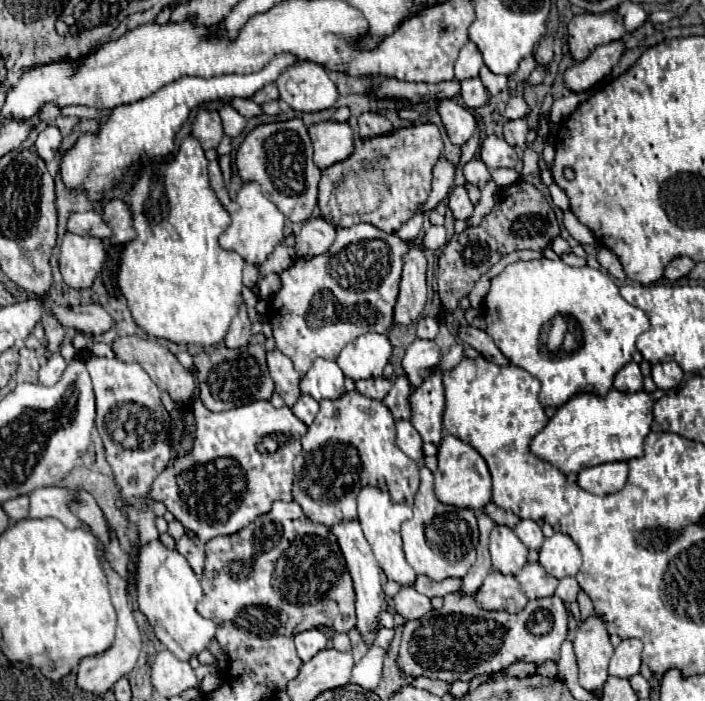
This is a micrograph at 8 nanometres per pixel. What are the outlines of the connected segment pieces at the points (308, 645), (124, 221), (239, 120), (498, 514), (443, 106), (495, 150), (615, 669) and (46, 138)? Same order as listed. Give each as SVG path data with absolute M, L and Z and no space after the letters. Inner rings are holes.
M317 628L295 634L295 648L297 648L297 654L303 662L309 662L325 646L327 646L327 638Z
M123 200L105 202L103 204L103 218L113 230L113 236L107 240L107 244L125 244L135 238L131 212Z
M225 104L225 106L219 110L219 114L221 114L221 120L223 120L225 134L227 134L229 138L235 138L235 136L239 136L239 134L243 132L243 128L245 128L245 118L243 118L233 106Z
M493 502L485 506L485 512L487 512L487 514L489 514L497 524L507 524L507 526L511 526L511 528L513 528L513 526L519 522L519 518L515 518L515 516L511 516L511 514L507 514L507 512L505 512L505 510L501 510L499 506L495 506Z
M441 100L439 114L441 114L441 120L447 128L447 136L455 146L463 146L475 134L477 120L461 104L457 104L453 100Z
M487 136L481 144L481 160L487 168L515 168L519 158L503 138Z
M635 638L621 640L621 644L615 648L615 654L609 664L609 676L631 678L631 676L639 674L641 650L643 650L643 644L639 640L635 640Z
M49 124L43 132L39 132L39 138L35 142L35 148L37 148L37 154L45 160L45 162L51 162L57 152L59 152L59 146L61 146L61 132L57 126Z

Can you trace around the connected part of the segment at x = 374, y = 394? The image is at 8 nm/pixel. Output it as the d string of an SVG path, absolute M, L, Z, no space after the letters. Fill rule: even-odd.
M379 376L379 378L369 378L369 380L357 380L357 382L355 382L355 388L357 388L361 394L365 394L367 398L383 400L385 394L391 390L391 384L393 384L393 380Z

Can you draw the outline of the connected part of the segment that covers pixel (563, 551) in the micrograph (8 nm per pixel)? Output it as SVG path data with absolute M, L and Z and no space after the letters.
M557 532L543 542L539 552L539 564L555 578L575 576L581 564L581 552L571 536Z

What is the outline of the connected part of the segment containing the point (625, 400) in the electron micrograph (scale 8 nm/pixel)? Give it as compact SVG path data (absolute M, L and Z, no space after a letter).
M611 388L609 394L603 398L593 396L593 394L577 394L567 404L557 408L555 416L533 438L529 448L533 456L539 456L541 460L557 466L563 474L569 474L569 472L577 474L587 466L597 466L605 462L627 462L631 458L643 456L643 440L651 432L651 424L653 424L653 400L645 390L625 394L625 392Z

